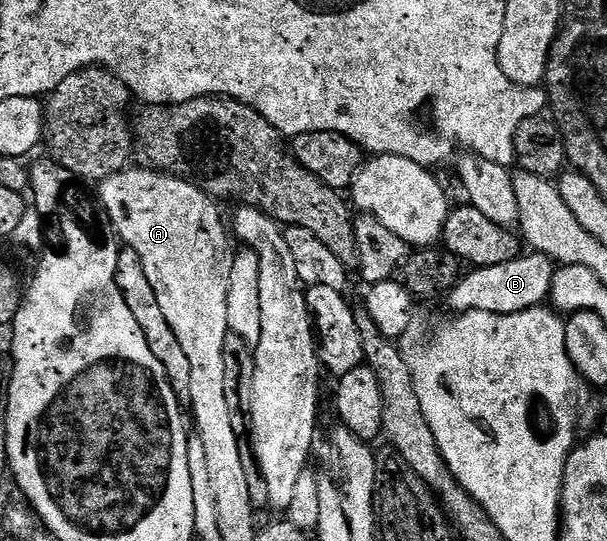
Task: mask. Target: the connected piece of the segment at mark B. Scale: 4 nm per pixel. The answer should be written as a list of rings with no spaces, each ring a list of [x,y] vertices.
[[[530,251],[502,264],[476,267],[468,271],[469,274],[466,273],[448,291],[445,301],[455,314],[481,311],[511,315],[513,312],[527,311],[531,307],[542,305],[550,297],[556,269],[551,258],[539,251]]]

